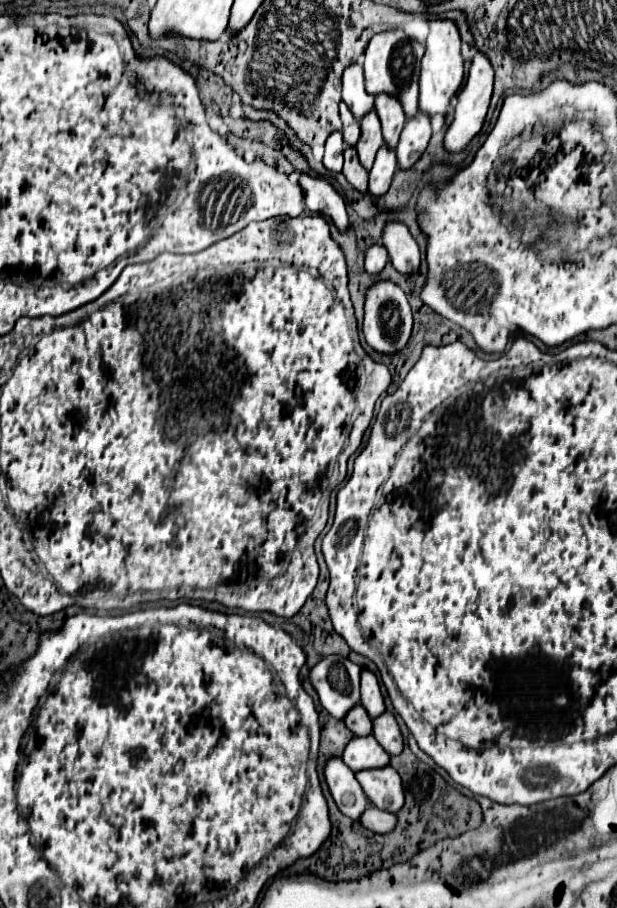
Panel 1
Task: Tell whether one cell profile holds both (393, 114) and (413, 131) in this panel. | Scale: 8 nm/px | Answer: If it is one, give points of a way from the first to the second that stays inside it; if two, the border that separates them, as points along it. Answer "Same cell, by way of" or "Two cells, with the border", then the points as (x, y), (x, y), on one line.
Two cells, with the border (395, 149), (397, 143), (399, 142), (400, 134), (402, 133), (403, 127), (405, 126), (405, 123), (407, 122), (408, 118)

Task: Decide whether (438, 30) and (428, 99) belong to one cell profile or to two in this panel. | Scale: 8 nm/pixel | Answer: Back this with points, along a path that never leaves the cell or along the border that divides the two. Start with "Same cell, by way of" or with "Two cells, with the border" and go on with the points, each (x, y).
Same cell, by way of (437, 95)

